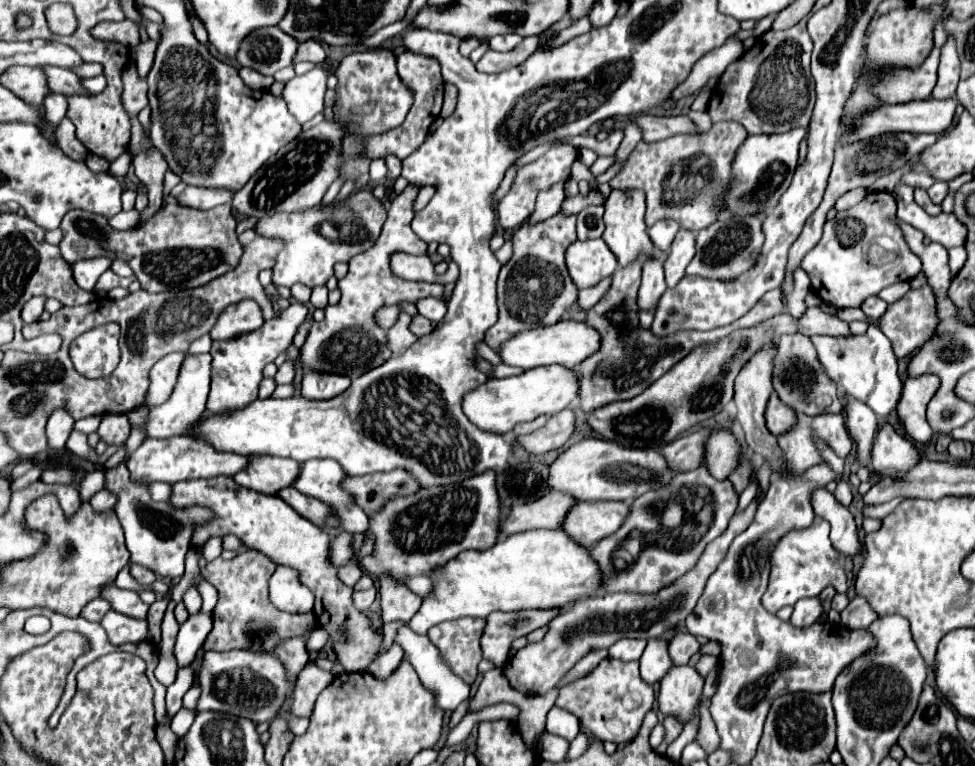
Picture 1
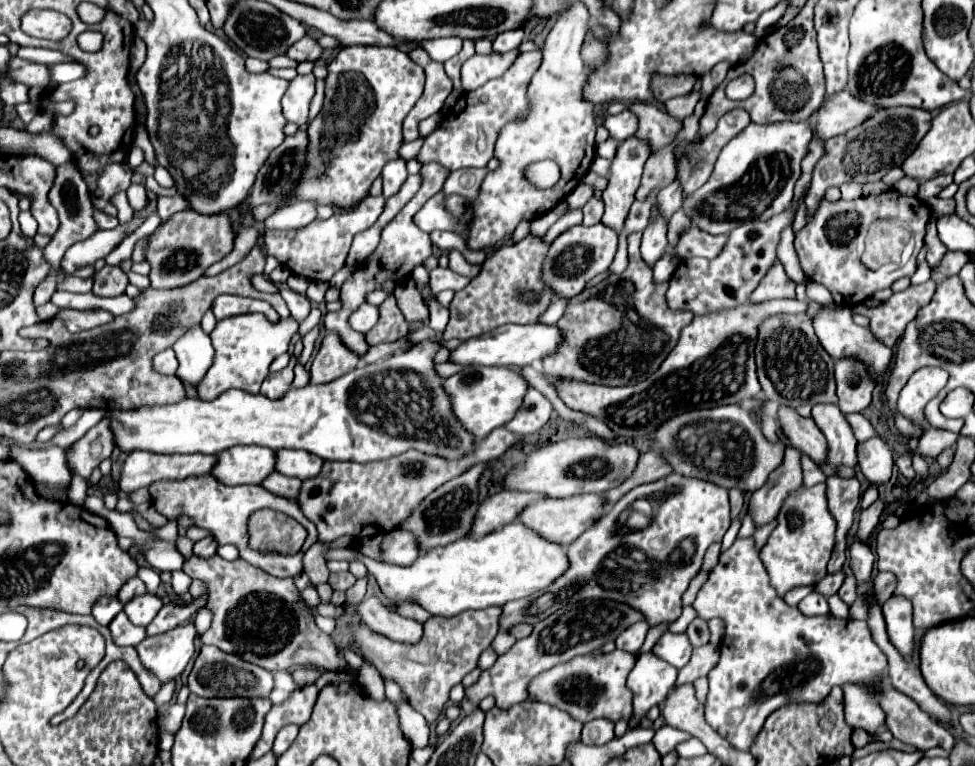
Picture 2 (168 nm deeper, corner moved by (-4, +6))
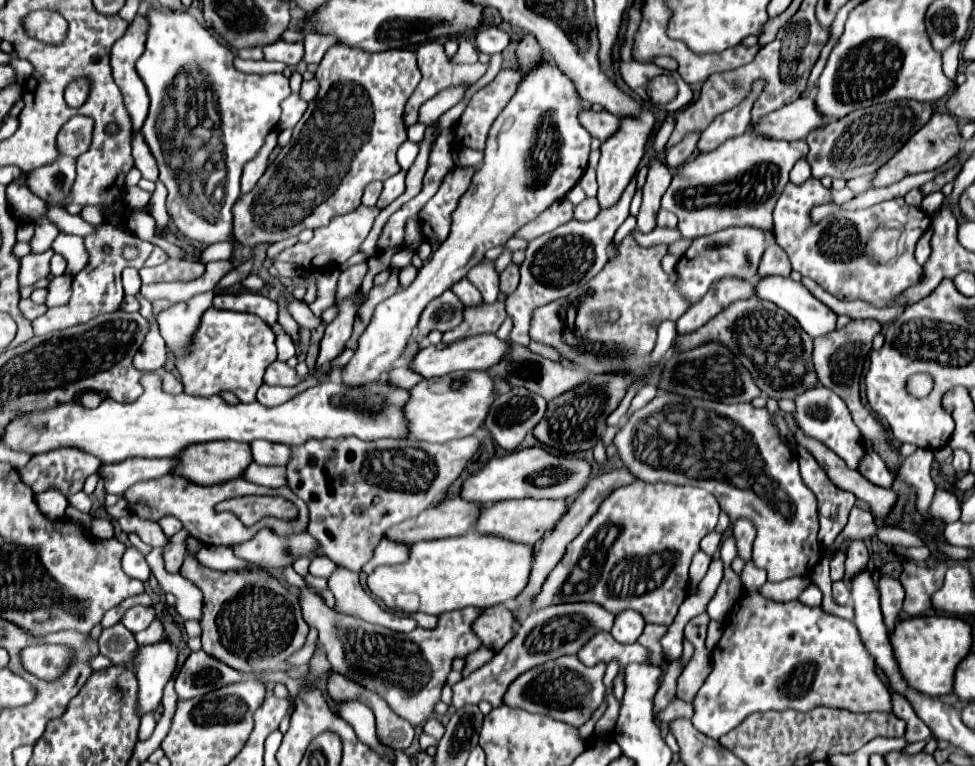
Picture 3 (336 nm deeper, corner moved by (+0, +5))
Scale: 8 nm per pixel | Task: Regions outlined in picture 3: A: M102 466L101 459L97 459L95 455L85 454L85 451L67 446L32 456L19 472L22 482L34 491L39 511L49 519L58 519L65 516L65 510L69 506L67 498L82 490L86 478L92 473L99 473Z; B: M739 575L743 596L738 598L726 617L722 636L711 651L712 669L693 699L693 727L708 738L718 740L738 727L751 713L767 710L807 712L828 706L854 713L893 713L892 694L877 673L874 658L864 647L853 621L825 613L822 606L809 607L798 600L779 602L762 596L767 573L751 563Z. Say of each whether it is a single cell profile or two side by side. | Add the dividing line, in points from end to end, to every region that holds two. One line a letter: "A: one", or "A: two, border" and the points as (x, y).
A: two, border (35, 494), (49, 487), (55, 487), (67, 497)
B: one

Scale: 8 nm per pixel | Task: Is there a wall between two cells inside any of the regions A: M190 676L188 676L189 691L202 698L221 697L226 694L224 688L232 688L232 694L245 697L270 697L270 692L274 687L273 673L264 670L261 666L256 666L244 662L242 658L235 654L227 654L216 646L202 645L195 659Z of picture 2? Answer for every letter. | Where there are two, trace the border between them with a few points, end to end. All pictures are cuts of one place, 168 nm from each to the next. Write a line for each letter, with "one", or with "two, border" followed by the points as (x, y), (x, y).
A: one

